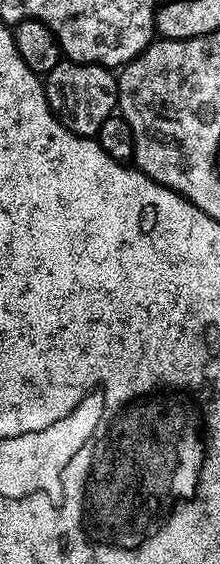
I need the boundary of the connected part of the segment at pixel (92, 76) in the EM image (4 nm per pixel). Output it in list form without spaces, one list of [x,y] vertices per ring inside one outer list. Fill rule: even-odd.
[[[61,61],[53,73],[46,76],[45,86],[47,89],[47,100],[51,106],[51,112],[59,118],[64,127],[68,127],[74,135],[84,137],[98,136],[98,131],[111,119],[111,114],[116,114],[119,106],[119,81],[114,70],[97,65],[85,65],[84,63],[73,63]]]

